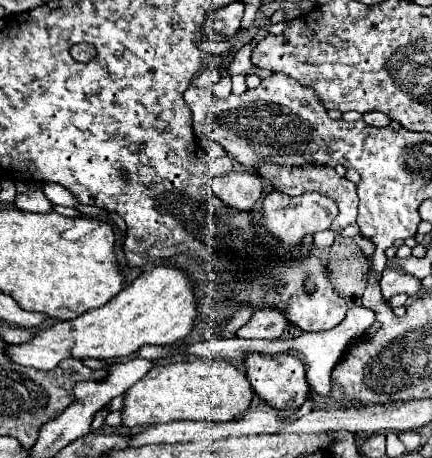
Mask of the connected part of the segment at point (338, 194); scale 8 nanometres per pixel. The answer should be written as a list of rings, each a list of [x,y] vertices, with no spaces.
[[[269,166],[265,168],[265,172],[261,172],[263,178],[267,178],[271,182],[271,186],[279,192],[285,192],[289,196],[299,196],[305,192],[321,192],[325,196],[329,196],[331,200],[335,200],[337,208],[339,208],[339,216],[333,220],[331,228],[335,234],[339,234],[345,226],[355,224],[357,218],[357,192],[355,192],[355,184],[349,182],[347,178],[341,178],[333,168],[277,168],[277,166]]]

